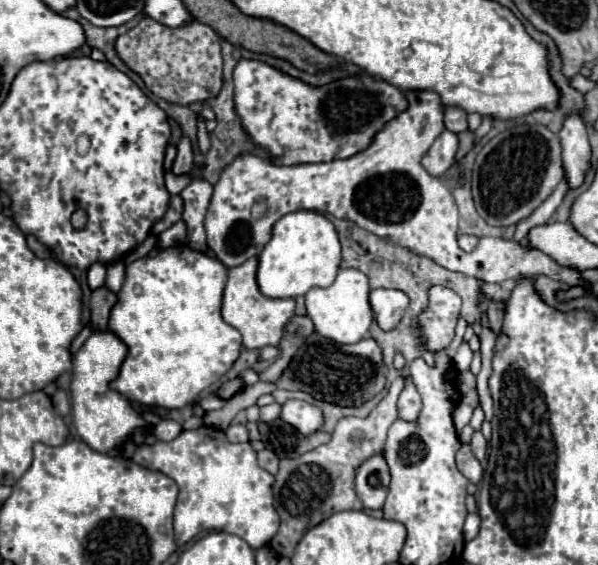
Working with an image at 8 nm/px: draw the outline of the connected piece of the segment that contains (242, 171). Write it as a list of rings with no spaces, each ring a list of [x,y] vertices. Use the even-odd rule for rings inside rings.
[[[404,91],[404,97],[408,109],[388,121],[368,149],[350,159],[284,167],[250,153],[236,157],[214,185],[214,195],[204,219],[208,247],[216,253],[216,259],[228,269],[242,265],[250,257],[260,255],[262,247],[270,241],[272,225],[280,217],[298,209],[312,209],[350,219],[358,227],[388,237],[416,255],[426,255],[450,271],[462,271],[488,283],[546,275],[554,281],[578,285],[578,273],[556,265],[556,261],[540,253],[540,249],[520,245],[512,239],[482,237],[472,253],[464,253],[458,247],[458,207],[454,195],[442,179],[432,177],[422,165],[422,157],[444,131],[444,105],[440,105],[440,95],[432,91]]]

